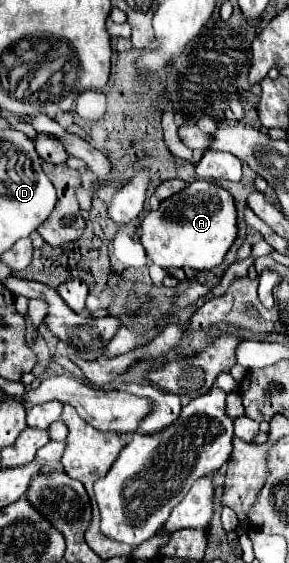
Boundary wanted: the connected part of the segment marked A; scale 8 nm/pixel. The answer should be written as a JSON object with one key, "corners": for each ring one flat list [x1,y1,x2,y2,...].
{"corners":[[194,181,180,193,164,199,158,209,148,211,138,229,140,245,158,267,208,271,222,263,236,239,236,207,230,193,222,187,210,181]]}

